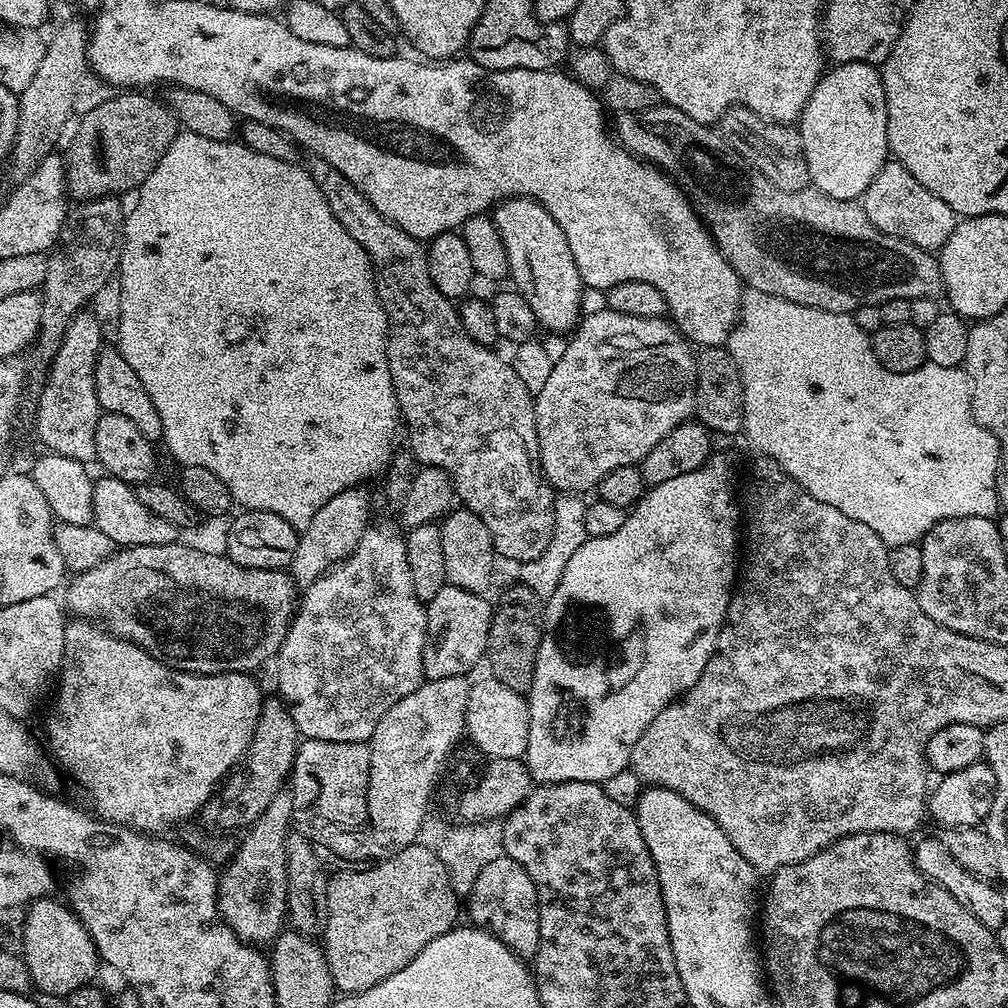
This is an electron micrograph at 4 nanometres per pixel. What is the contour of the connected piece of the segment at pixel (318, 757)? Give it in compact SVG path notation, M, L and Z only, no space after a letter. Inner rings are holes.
M301 739L292 763L290 790L302 792L302 772L316 772L320 784L326 786L326 800L334 808L338 820L355 823L364 816L364 787L370 782L370 750L365 742L326 742Z

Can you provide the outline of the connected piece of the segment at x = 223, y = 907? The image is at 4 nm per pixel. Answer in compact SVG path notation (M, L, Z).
M282 790L243 833L244 841L227 861L225 868L228 869L218 876L216 905L220 907L220 917L237 938L247 940L253 946L264 946L275 940L286 924L286 838L292 827L292 798Z

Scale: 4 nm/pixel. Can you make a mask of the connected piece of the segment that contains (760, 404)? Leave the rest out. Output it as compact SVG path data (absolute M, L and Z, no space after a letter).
M748 290L740 301L740 318L735 328L728 333L728 352L740 371L744 387L744 427L742 436L752 443L752 448L761 457L778 462L778 466L794 482L798 482L818 502L842 510L854 522L870 526L878 538L889 548L919 544L924 536L938 522L946 518L966 518L967 516L995 517L1000 508L996 497L996 476L1000 472L1000 447L989 428L984 428L972 416L972 385L968 383L968 373L963 367L947 368L924 363L918 370L906 374L894 374L878 362L870 343L869 333L860 329L855 315L846 312L827 312L786 298L766 294L762 290Z

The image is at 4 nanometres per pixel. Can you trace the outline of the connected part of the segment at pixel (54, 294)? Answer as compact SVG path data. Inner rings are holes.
M117 197L81 201L65 216L56 246L47 255L46 276L40 287L42 318L34 344L40 347L44 362L51 361L72 319L89 307L88 302L119 269L124 217L120 202Z

